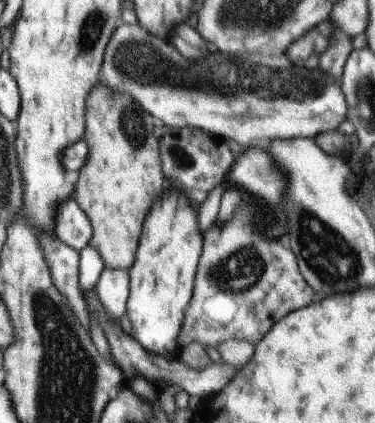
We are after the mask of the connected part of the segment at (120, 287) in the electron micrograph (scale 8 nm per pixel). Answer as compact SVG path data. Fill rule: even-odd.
M105 268L99 277L95 293L107 315L115 321L120 321L126 312L129 287L130 277L127 269Z

